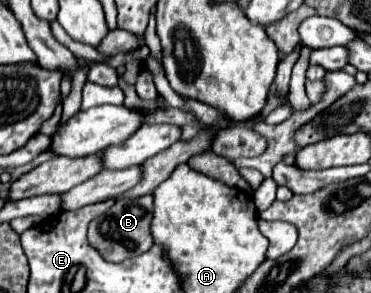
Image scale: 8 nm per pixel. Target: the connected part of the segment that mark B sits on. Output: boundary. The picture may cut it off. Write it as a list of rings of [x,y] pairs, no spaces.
[[[152,196],[142,198],[124,198],[116,200],[106,214],[94,218],[88,226],[88,242],[94,246],[102,258],[108,262],[124,262],[126,258],[144,254],[152,248],[152,236],[150,236],[150,220],[152,220]]]

